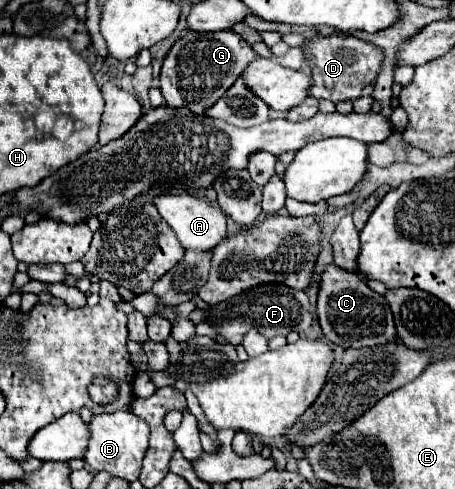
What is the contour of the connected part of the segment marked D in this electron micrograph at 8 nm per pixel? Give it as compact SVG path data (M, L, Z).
M339 31L331 35L315 35L301 49L305 51L305 61L311 67L313 83L309 87L309 95L317 99L329 99L333 103L359 99L363 87L371 85L377 79L377 73L385 59L385 53L381 53L377 45Z

